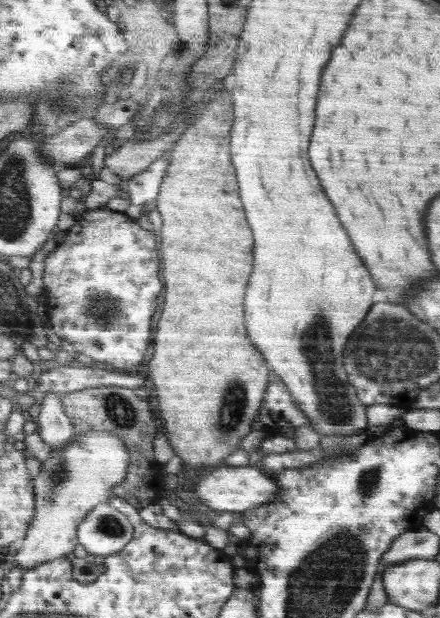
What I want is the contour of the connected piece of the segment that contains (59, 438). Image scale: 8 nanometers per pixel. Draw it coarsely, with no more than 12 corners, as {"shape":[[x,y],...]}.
{"shape":[[58,394],[41,396],[36,432],[51,451],[62,451],[74,427]]}

